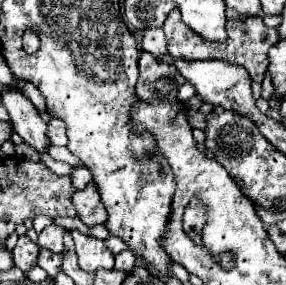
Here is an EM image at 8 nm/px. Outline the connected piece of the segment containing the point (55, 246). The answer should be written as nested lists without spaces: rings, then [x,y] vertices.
[[[48,225],[48,227],[38,235],[36,245],[38,245],[38,249],[46,249],[46,251],[52,251],[52,253],[60,253],[60,249],[64,249],[62,235],[64,235],[64,229],[62,229],[62,227]]]

